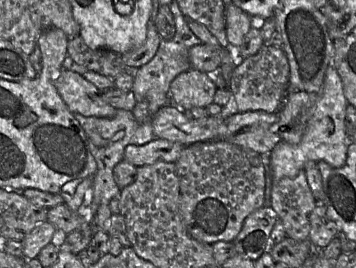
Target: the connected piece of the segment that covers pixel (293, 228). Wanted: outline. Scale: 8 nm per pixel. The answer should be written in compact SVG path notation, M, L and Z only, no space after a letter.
M304 170L293 178L272 179L270 206L281 220L287 237L295 241L309 239L310 215L316 203Z

